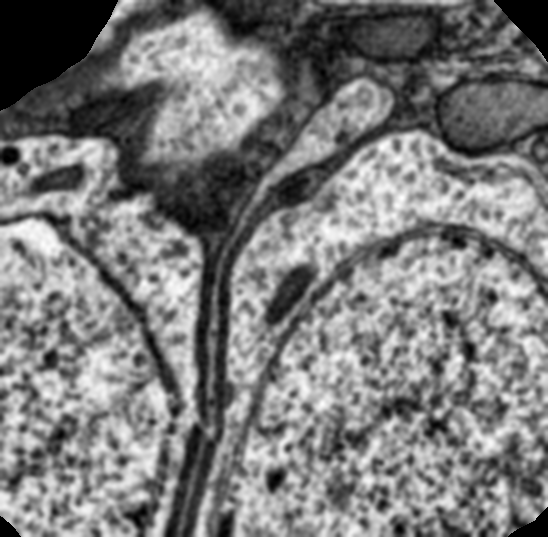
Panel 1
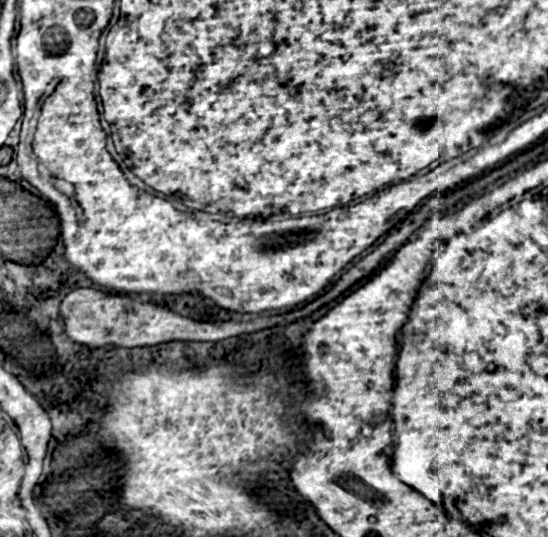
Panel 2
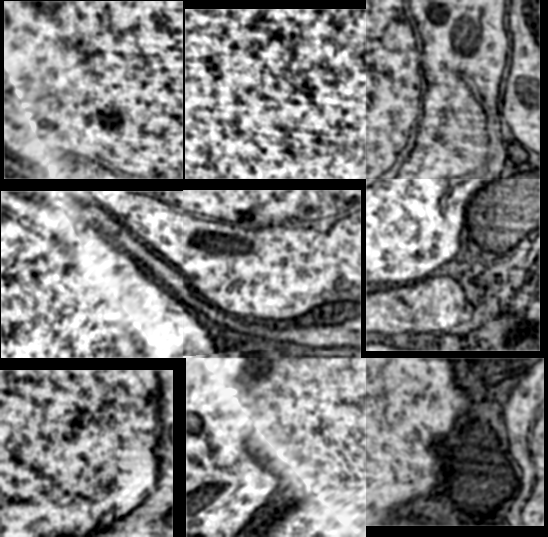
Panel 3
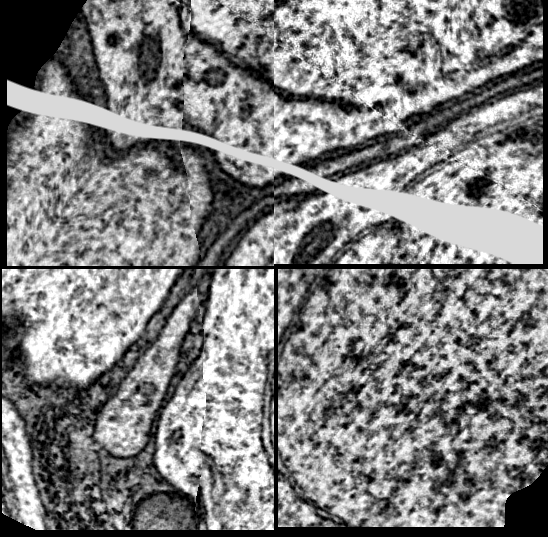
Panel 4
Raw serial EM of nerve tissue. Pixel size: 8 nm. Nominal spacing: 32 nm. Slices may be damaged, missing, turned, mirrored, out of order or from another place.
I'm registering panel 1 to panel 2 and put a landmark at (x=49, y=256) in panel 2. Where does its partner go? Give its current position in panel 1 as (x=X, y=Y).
(x=436, y=115)

